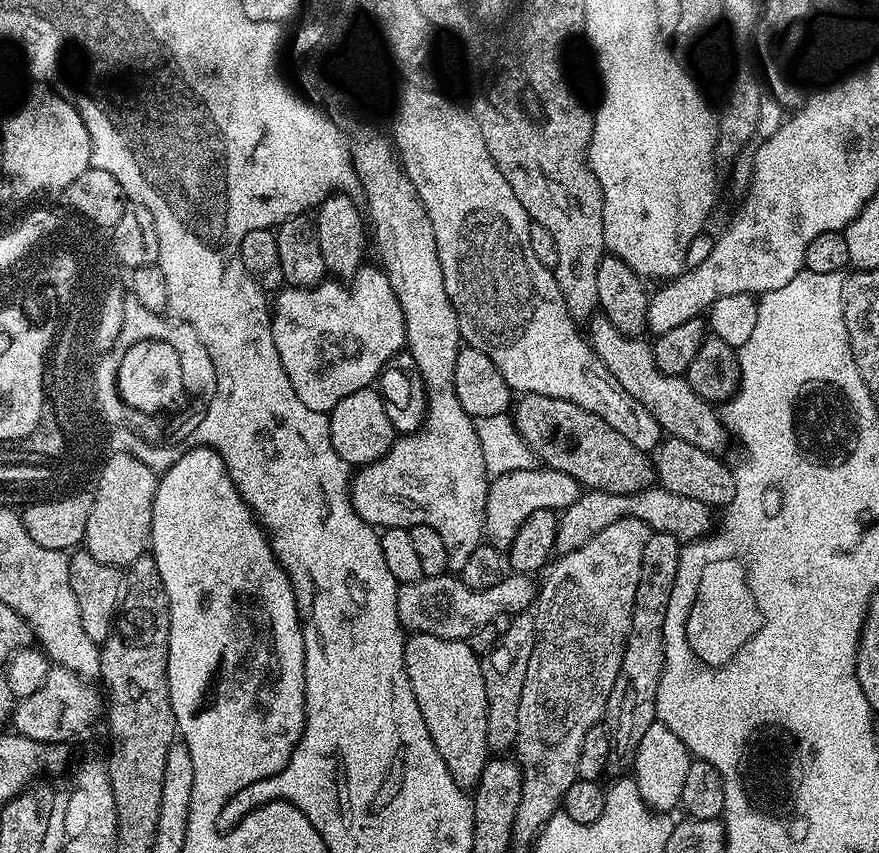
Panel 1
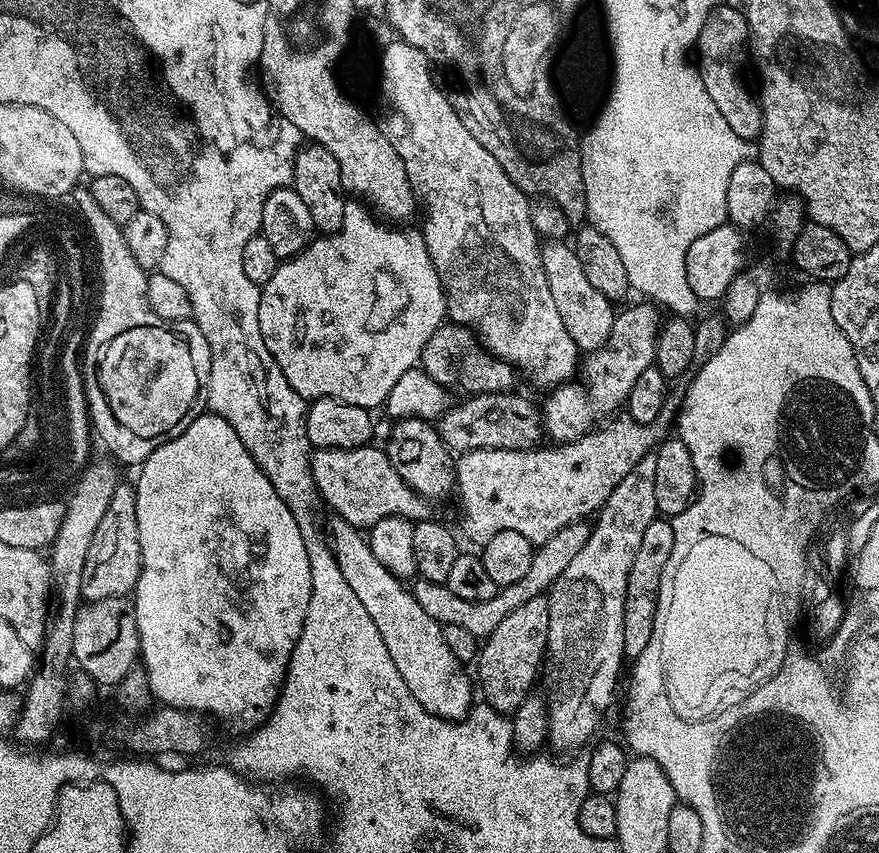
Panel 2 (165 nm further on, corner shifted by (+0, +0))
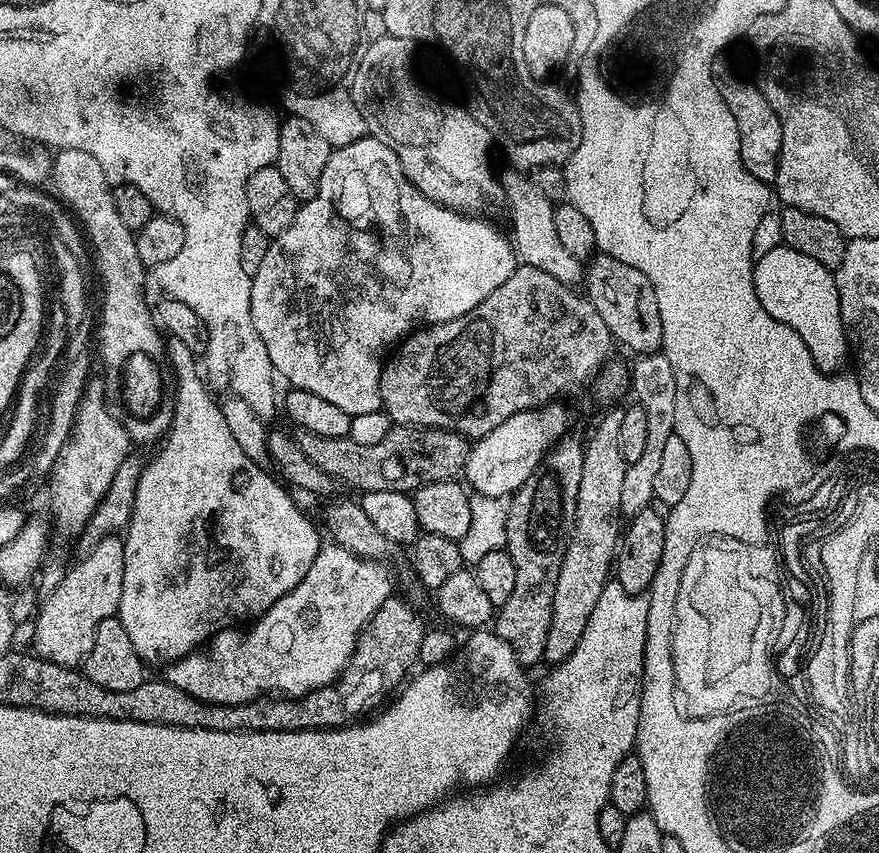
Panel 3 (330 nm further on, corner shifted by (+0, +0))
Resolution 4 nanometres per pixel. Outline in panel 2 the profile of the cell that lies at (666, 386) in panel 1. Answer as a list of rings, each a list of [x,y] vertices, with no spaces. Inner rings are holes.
[[[547,241],[541,245],[540,257],[543,269],[546,270],[550,294],[553,295],[554,306],[570,333],[570,338],[582,352],[596,351],[610,338],[610,330],[614,326],[613,301],[599,293],[590,283],[590,278],[583,273],[582,262],[579,261],[575,249],[565,241]]]

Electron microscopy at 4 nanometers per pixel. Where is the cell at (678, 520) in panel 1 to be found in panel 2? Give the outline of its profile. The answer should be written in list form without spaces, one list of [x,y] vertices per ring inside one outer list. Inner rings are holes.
[[[584,522],[562,526],[548,541],[535,549],[527,573],[514,584],[501,587],[490,599],[458,598],[445,584],[417,579],[412,586],[415,600],[422,606],[422,610],[426,611],[426,614],[429,614],[442,626],[449,626],[448,624],[458,626],[474,636],[487,638],[511,611],[522,606],[524,602],[547,593],[553,582],[562,574],[562,570],[566,570],[566,566],[570,566],[570,561],[578,555],[578,550],[582,550],[582,546],[588,540],[589,531],[589,525]]]

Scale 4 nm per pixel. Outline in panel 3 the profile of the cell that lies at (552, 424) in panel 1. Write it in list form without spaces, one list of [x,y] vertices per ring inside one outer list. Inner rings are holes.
[[[392,426],[382,442],[377,442],[372,446],[358,445],[357,442],[342,436],[326,438],[305,431],[301,431],[299,435],[300,448],[306,454],[306,458],[310,458],[310,462],[314,462],[314,466],[318,466],[321,472],[331,476],[333,481],[340,483],[341,480],[344,484],[360,488],[361,493],[394,490],[411,494],[417,492],[421,484],[435,484],[438,480],[453,479],[463,469],[470,449],[469,441],[464,436],[444,428]]]

